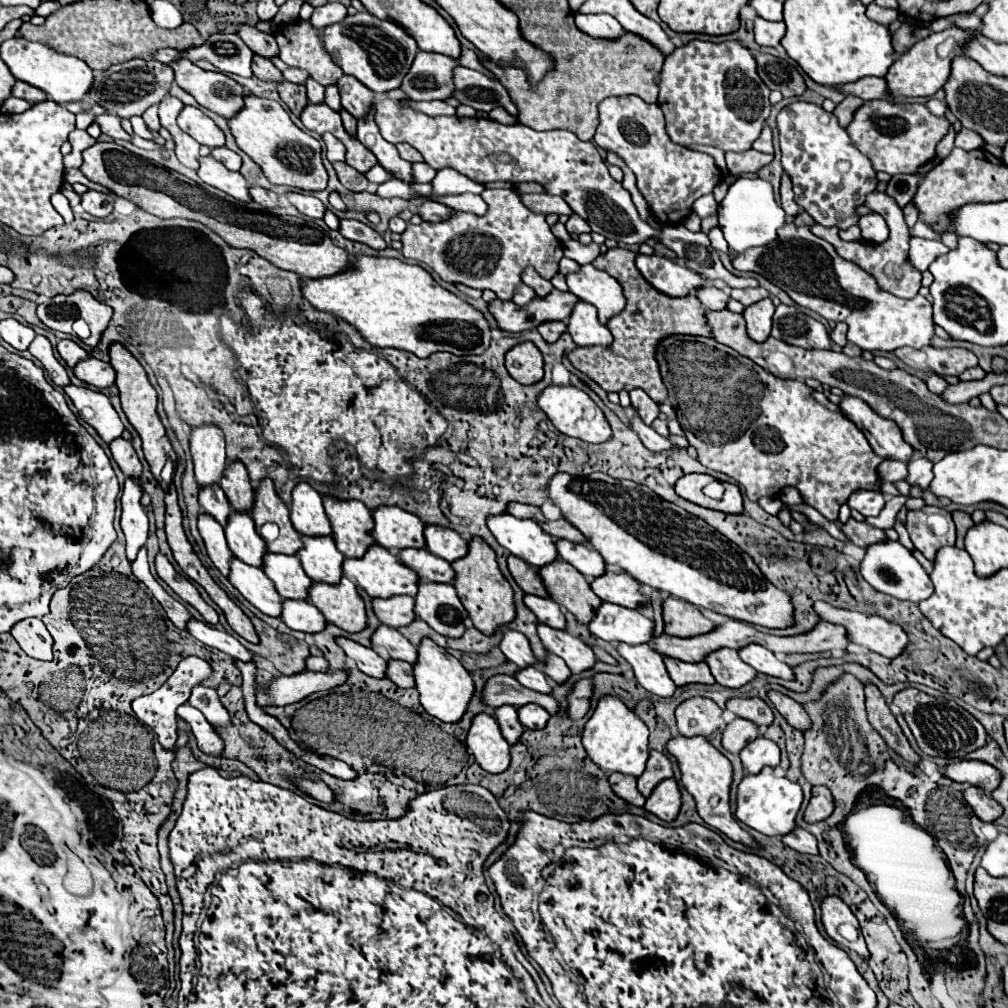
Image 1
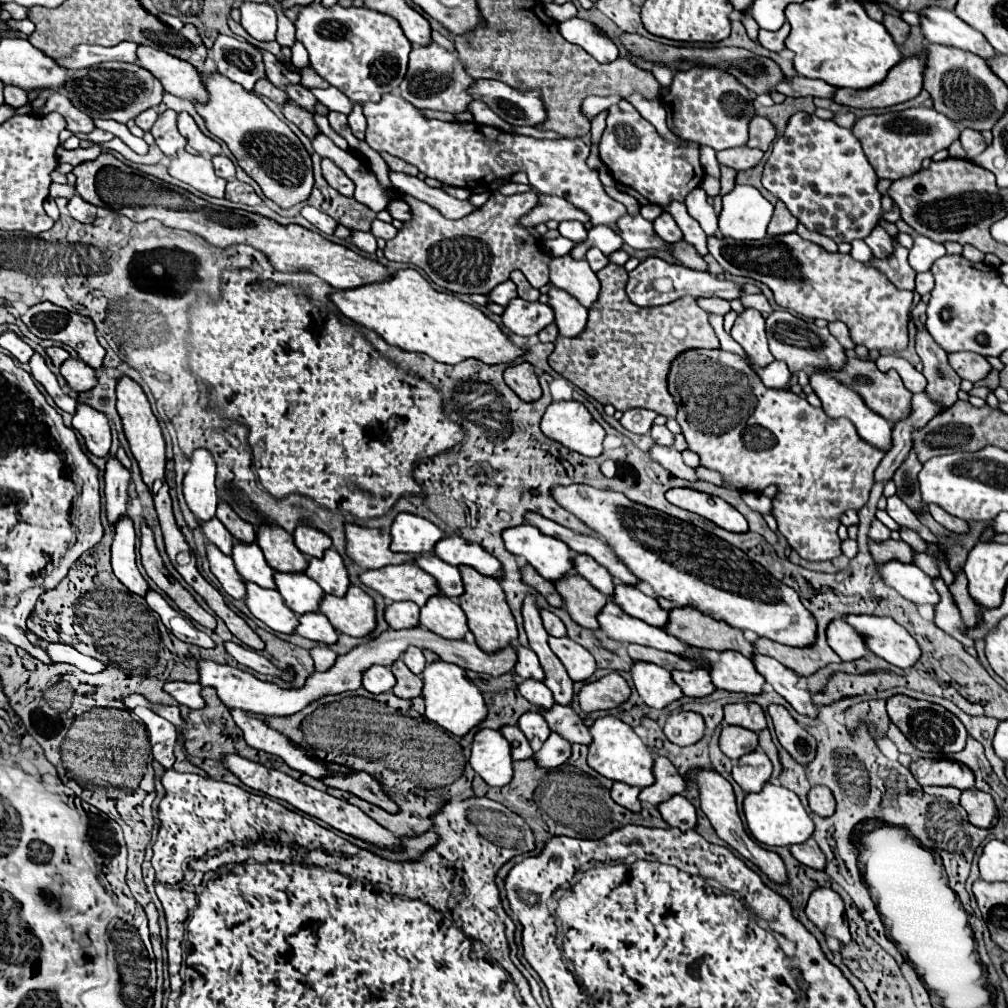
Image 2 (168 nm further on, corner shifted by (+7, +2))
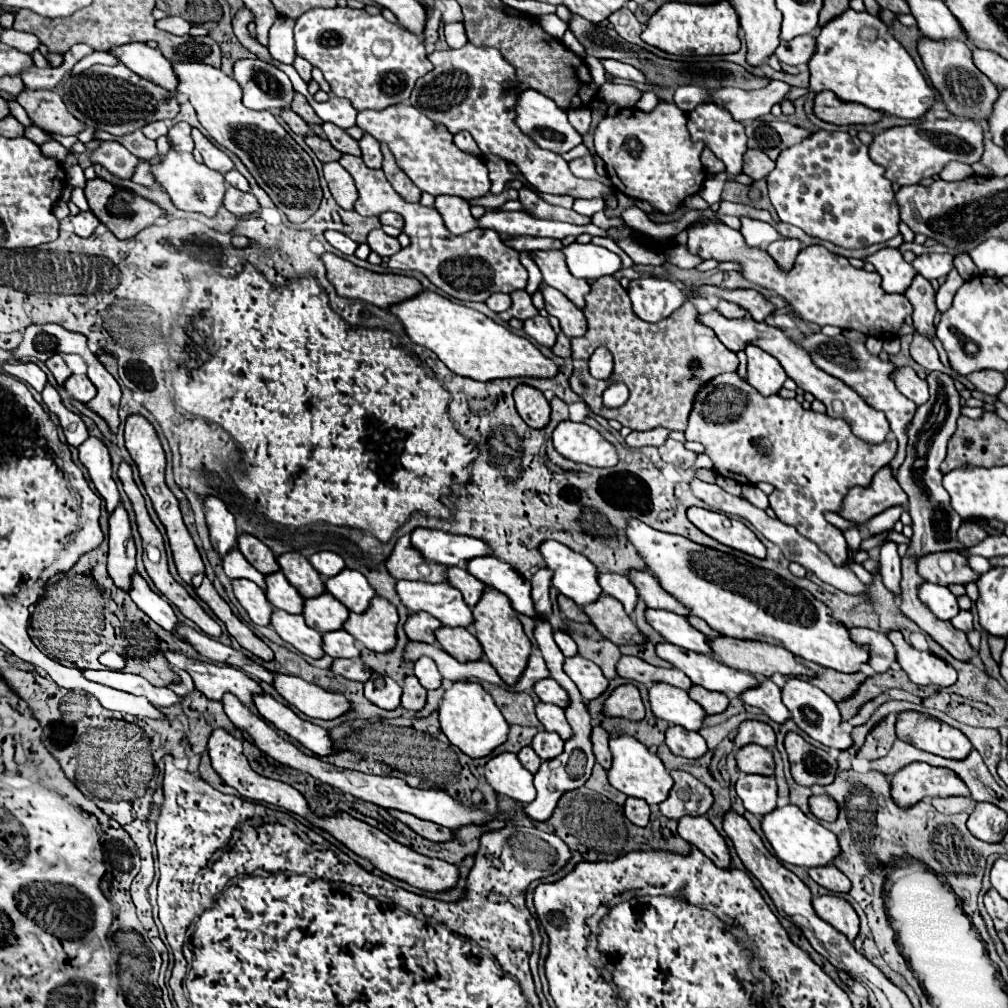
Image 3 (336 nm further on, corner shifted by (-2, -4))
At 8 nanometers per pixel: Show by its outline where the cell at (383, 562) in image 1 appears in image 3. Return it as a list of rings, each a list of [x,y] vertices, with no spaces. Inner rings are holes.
[[[398,581],[396,593],[412,613],[426,611],[442,625],[468,627],[472,623],[472,611],[464,603],[462,593],[448,583]]]

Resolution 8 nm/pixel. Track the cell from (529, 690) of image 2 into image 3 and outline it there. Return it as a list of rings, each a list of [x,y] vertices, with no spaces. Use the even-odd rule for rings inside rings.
[[[542,701],[536,703],[536,715],[546,731],[558,733],[564,741],[572,735],[572,729],[564,717],[564,711],[558,705],[544,705]]]

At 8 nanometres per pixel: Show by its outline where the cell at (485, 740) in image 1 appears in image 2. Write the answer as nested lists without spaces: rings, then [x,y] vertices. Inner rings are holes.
[[[479,729],[475,733],[469,763],[487,785],[503,787],[513,779],[513,759],[509,743],[499,731]]]

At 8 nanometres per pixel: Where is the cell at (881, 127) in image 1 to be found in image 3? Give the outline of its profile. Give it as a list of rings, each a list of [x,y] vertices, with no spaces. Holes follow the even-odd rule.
[[[936,119],[936,121],[918,121],[912,125],[890,127],[874,135],[870,143],[870,157],[874,163],[882,165],[886,177],[898,185],[916,185],[924,177],[938,175],[946,163],[976,163],[984,153],[982,147],[982,127],[968,119]]]

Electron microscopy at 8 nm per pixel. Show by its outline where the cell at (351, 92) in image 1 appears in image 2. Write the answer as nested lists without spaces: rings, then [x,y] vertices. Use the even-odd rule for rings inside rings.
[[[353,105],[353,111],[351,111],[351,117],[349,117],[349,127],[353,131],[353,135],[357,139],[365,139],[365,127],[367,127],[367,121],[363,119],[363,111],[361,111],[361,105]]]

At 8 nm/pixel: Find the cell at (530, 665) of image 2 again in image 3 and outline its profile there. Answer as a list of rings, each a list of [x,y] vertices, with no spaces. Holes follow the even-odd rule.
[[[546,677],[546,679],[536,681],[534,693],[536,693],[538,699],[544,701],[544,703],[554,703],[554,705],[558,705],[558,707],[566,707],[566,705],[568,705],[568,695],[566,695],[566,691],[564,691],[552,677]]]

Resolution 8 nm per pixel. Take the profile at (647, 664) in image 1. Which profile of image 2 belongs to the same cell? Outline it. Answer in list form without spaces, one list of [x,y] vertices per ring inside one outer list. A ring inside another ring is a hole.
[[[631,663],[631,675],[637,687],[637,693],[645,705],[653,709],[665,709],[673,701],[683,697],[679,685],[673,683],[667,669],[659,669],[653,663]]]

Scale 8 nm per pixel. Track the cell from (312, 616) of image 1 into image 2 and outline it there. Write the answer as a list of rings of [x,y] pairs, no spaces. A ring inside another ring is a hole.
[[[323,613],[299,617],[297,633],[303,635],[305,639],[311,639],[311,641],[317,641],[317,643],[325,643],[325,645],[337,643],[337,637],[339,637],[335,627],[323,617]]]

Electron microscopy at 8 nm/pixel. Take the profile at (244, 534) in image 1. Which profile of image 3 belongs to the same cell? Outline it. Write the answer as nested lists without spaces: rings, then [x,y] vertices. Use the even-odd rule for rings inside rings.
[[[280,571],[266,575],[266,597],[278,609],[284,609],[288,613],[302,613],[300,593],[286,581]]]

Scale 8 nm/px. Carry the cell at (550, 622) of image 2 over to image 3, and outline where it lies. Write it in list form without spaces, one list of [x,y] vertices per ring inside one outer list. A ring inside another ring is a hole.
[[[554,629],[554,641],[556,641],[556,645],[560,647],[560,651],[566,655],[566,657],[572,657],[572,655],[576,655],[576,643],[574,643],[574,639],[570,637],[570,633],[560,633],[560,629]]]

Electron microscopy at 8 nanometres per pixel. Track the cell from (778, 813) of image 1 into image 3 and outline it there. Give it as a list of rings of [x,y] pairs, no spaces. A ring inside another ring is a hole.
[[[784,805],[776,807],[772,813],[762,817],[762,831],[772,845],[776,857],[784,863],[800,865],[800,867],[818,867],[818,865],[828,865],[832,859],[840,853],[840,845],[834,833],[830,833],[820,821],[810,819],[800,811],[798,805]]]

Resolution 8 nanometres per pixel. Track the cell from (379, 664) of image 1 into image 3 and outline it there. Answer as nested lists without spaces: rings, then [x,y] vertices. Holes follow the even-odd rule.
[[[380,675],[382,677],[382,685],[374,683],[374,679],[368,679],[364,683],[364,695],[366,699],[370,699],[374,705],[378,705],[380,709],[396,709],[400,707],[400,697],[402,697],[402,687],[386,677],[386,675]]]

